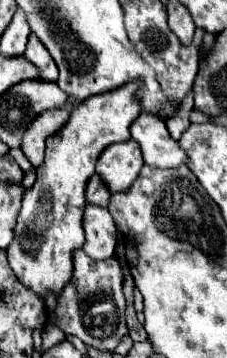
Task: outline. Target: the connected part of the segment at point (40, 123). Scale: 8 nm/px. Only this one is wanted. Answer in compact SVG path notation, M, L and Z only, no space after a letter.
M48 109L44 113L40 113L26 129L24 137L22 137L22 151L28 157L28 161L34 167L40 167L44 161L44 143L46 137L50 137L52 133L56 133L60 127L64 127L64 123L68 121L70 113L66 109Z

